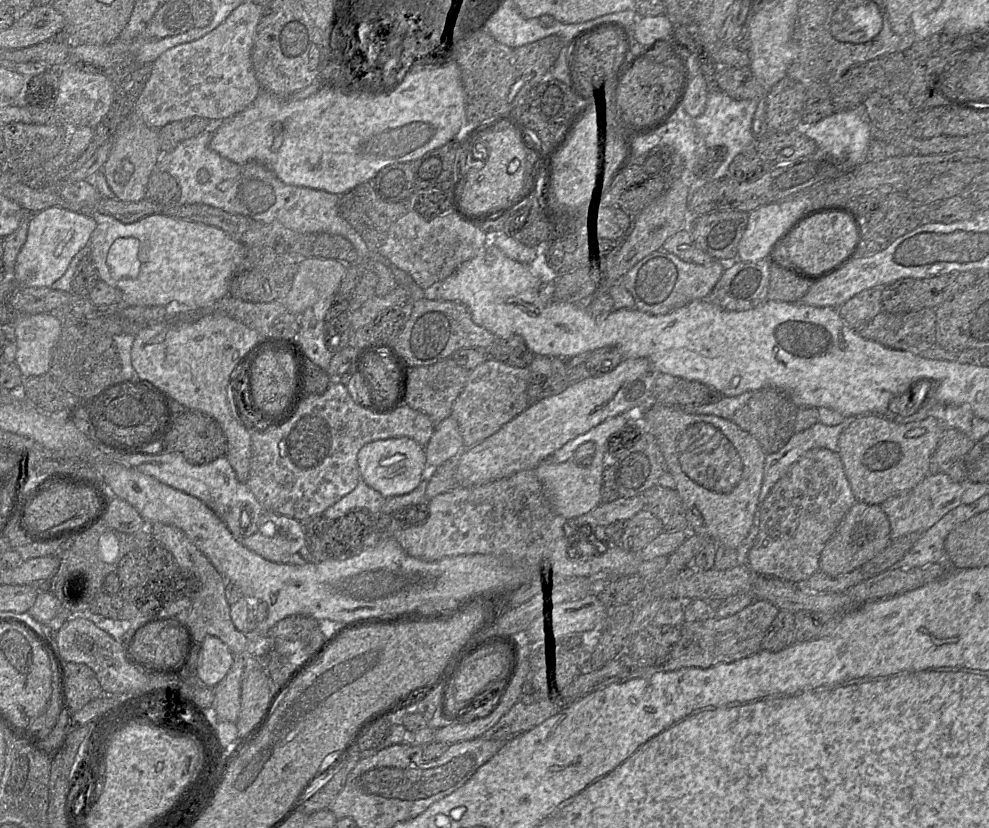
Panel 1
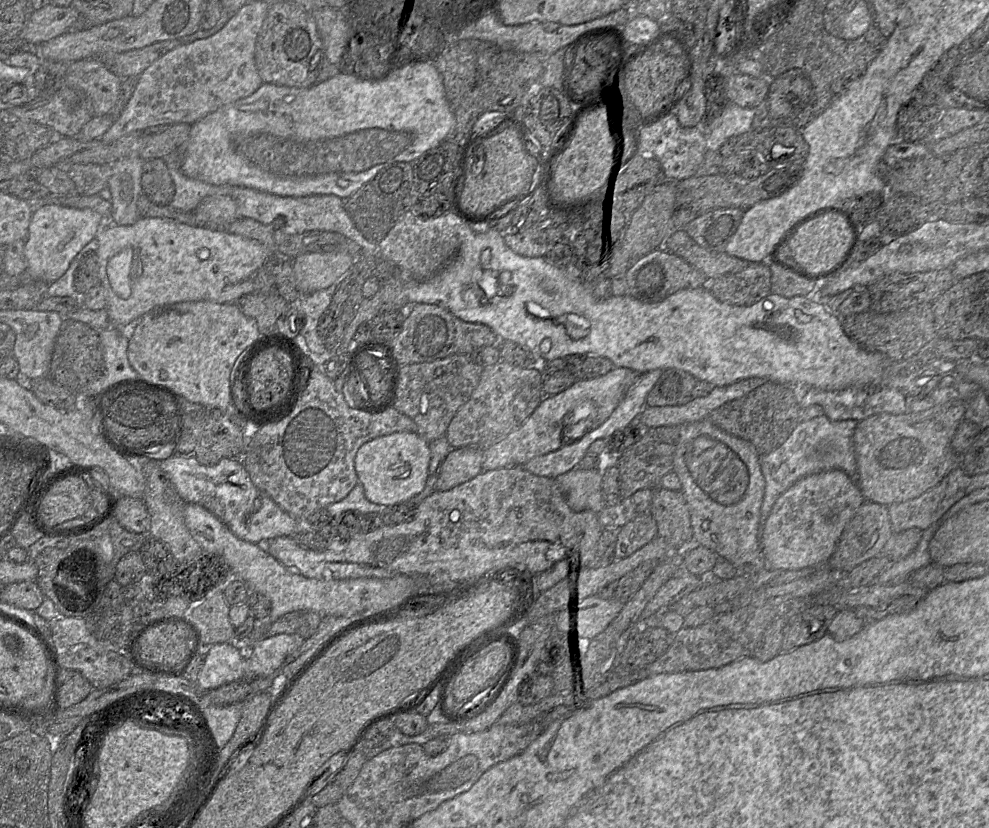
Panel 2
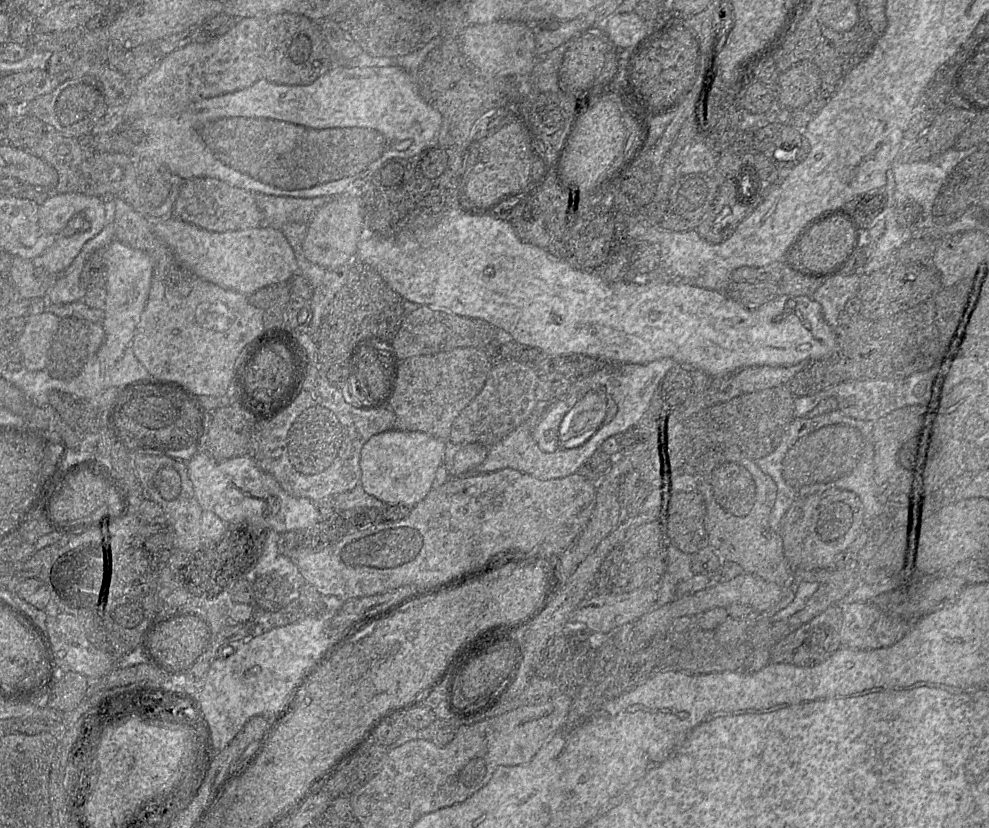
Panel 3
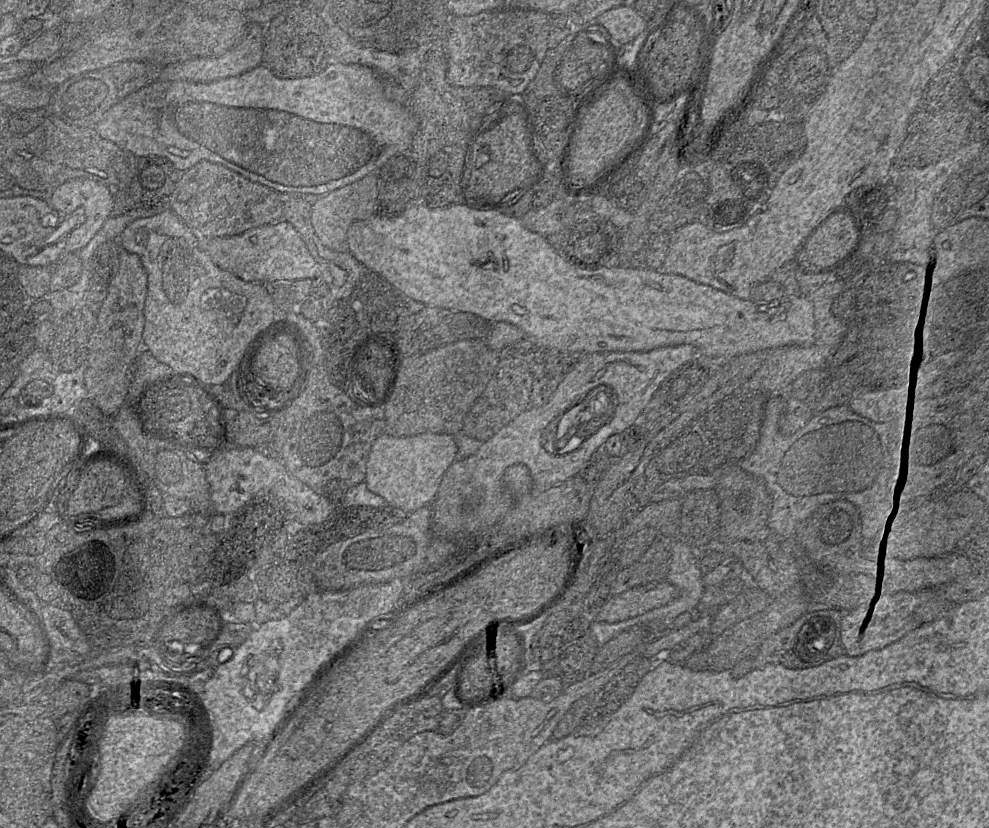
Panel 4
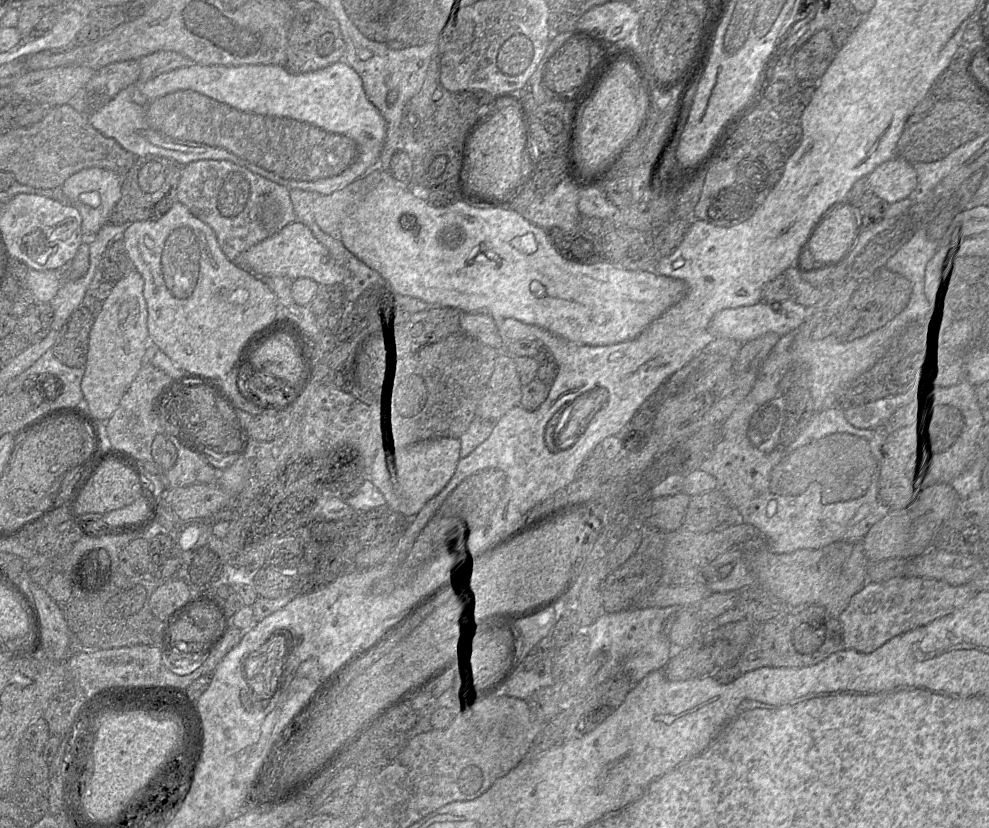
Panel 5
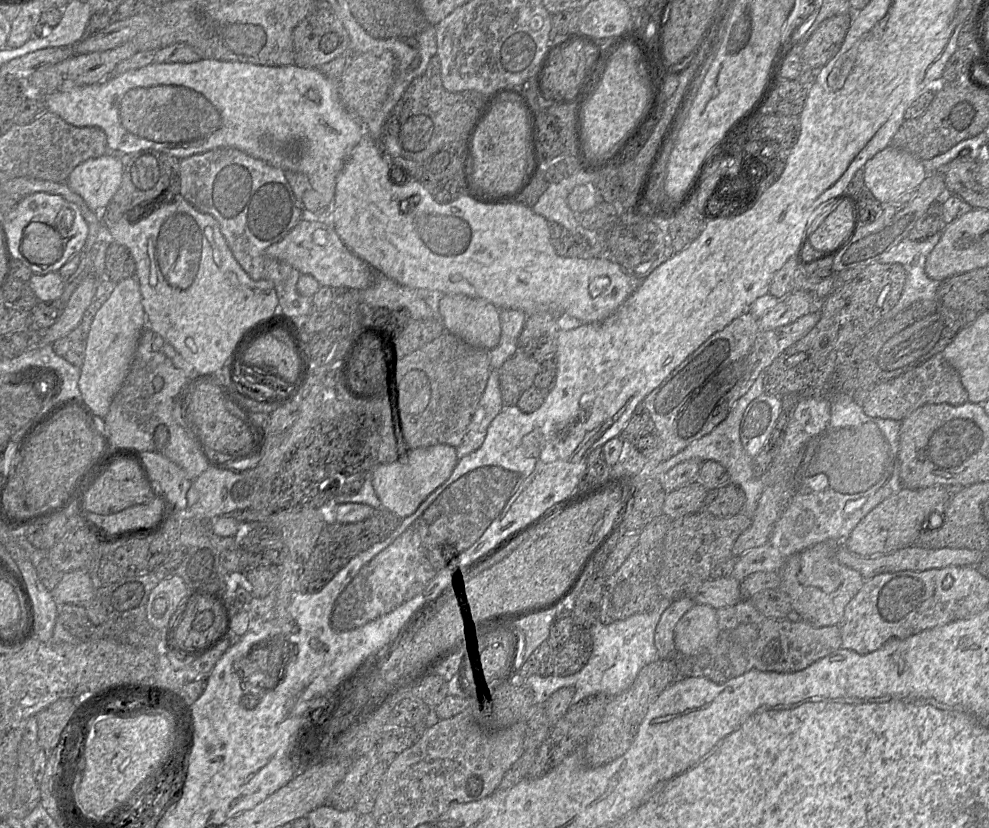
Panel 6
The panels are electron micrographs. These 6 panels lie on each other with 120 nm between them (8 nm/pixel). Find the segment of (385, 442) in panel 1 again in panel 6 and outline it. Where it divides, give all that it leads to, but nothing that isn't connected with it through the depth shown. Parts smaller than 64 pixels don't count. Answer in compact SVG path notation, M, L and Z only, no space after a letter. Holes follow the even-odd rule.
M435 445L395 462L376 465L370 474L374 491L384 509L404 519L419 510L449 479L459 458L457 448Z

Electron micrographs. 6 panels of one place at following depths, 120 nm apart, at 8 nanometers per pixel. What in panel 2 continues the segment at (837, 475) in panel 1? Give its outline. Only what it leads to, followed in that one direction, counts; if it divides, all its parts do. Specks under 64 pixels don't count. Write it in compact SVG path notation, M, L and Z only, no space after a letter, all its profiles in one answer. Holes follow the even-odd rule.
M833 469L800 479L778 497L763 526L760 520L760 537L765 567L768 570L795 571L826 563L845 526L864 501L854 479L842 470Z

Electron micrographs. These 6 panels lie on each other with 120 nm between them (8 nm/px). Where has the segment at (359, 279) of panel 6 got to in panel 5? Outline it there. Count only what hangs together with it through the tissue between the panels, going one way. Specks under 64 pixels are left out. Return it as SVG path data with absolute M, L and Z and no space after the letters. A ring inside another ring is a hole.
M299 221L286 225L271 237L250 247L232 263L258 277L309 278L325 287L342 284L345 279L345 270L333 260L312 231Z

